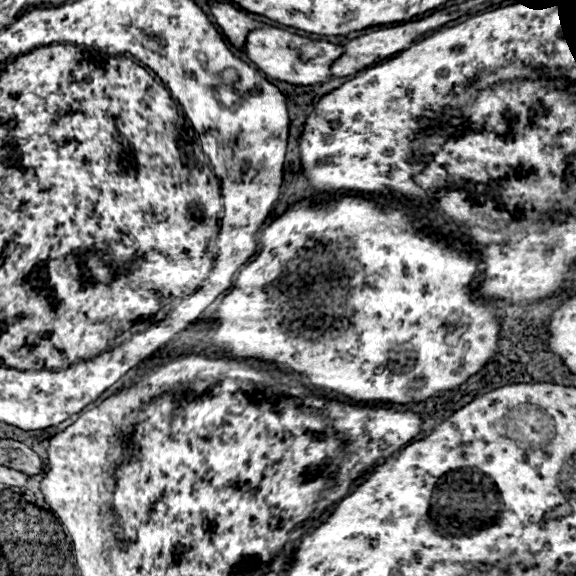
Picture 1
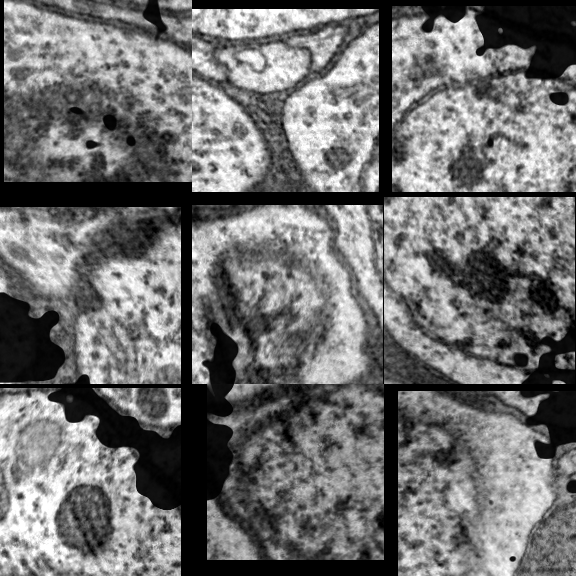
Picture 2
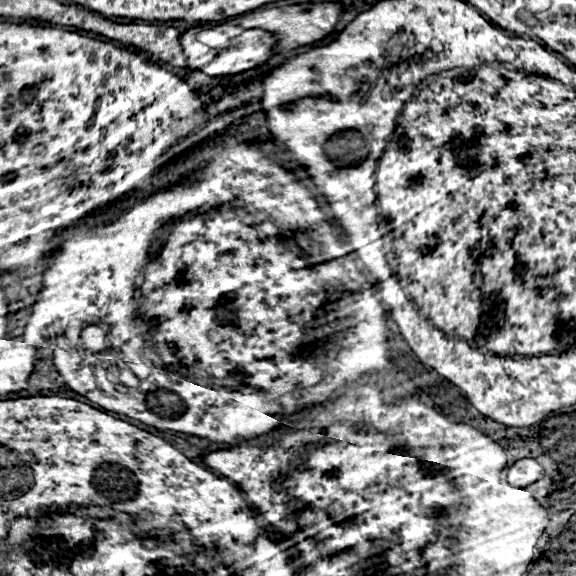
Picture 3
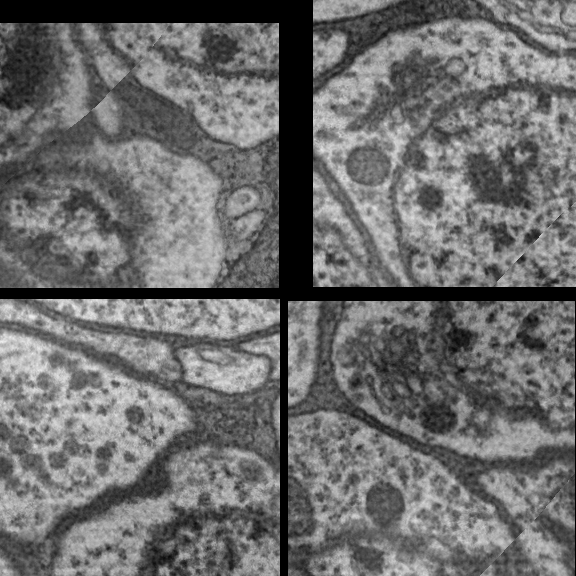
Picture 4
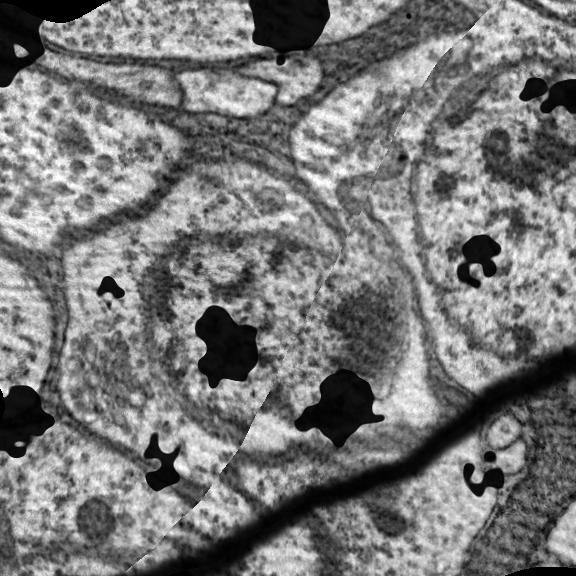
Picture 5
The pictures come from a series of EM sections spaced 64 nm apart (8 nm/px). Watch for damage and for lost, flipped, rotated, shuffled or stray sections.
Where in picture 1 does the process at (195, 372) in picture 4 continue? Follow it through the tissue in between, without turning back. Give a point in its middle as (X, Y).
(275, 51)

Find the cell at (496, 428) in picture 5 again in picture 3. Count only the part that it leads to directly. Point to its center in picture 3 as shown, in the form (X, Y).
(522, 473)

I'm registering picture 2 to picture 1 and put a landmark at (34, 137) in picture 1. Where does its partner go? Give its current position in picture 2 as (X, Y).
(550, 165)

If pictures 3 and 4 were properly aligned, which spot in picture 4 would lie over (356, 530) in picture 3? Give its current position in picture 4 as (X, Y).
(52, 254)

